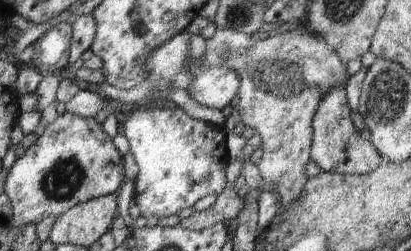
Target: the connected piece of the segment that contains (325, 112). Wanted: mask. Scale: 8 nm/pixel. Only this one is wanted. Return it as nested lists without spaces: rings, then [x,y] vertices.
[[[334,87],[322,95],[322,101],[318,103],[318,109],[312,119],[311,159],[326,172],[366,175],[376,171],[383,159],[374,149],[372,142],[356,131],[356,127],[350,119],[350,113],[351,109],[347,103],[345,87]]]

